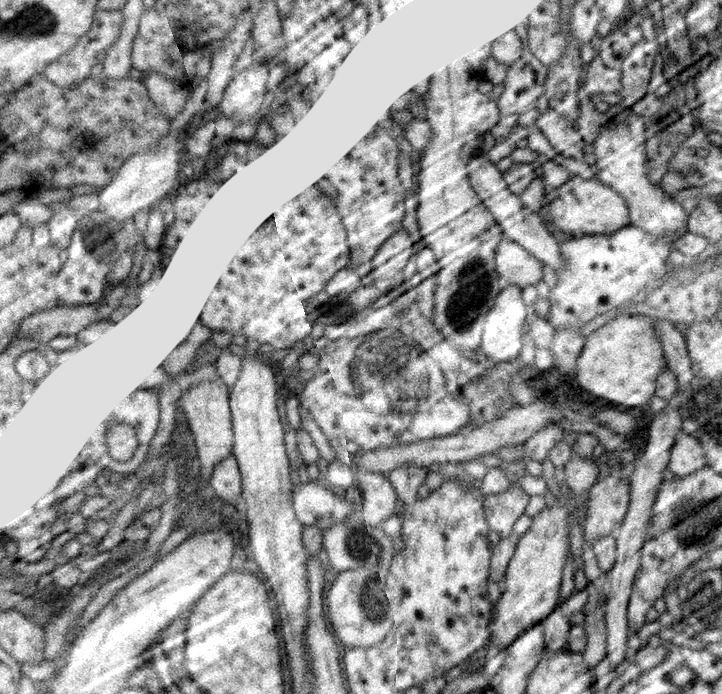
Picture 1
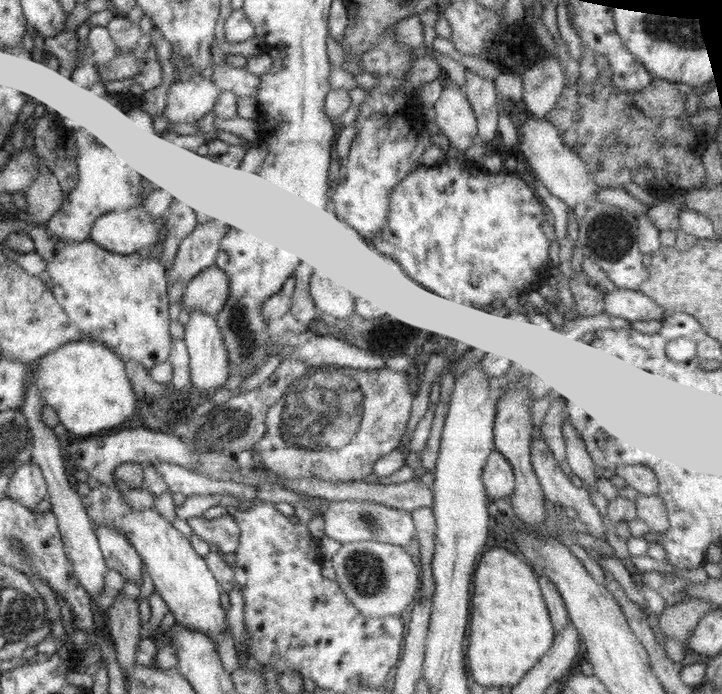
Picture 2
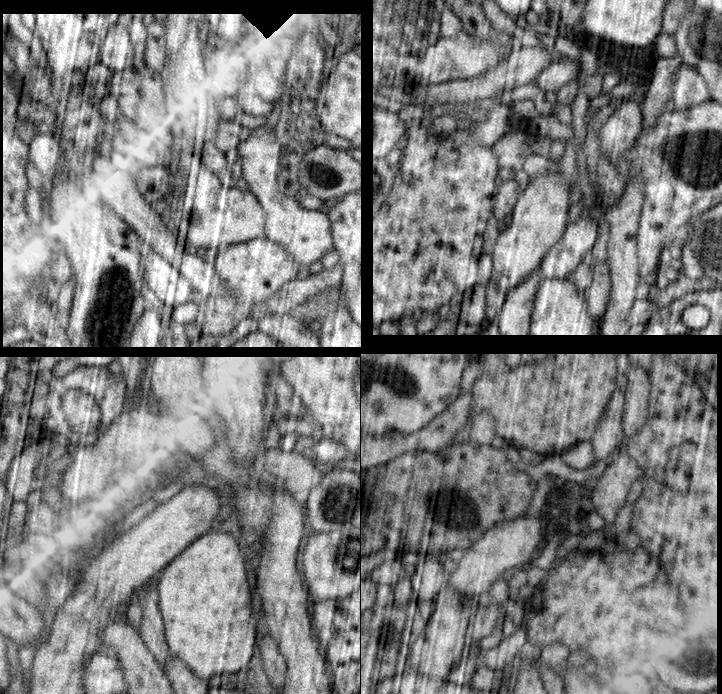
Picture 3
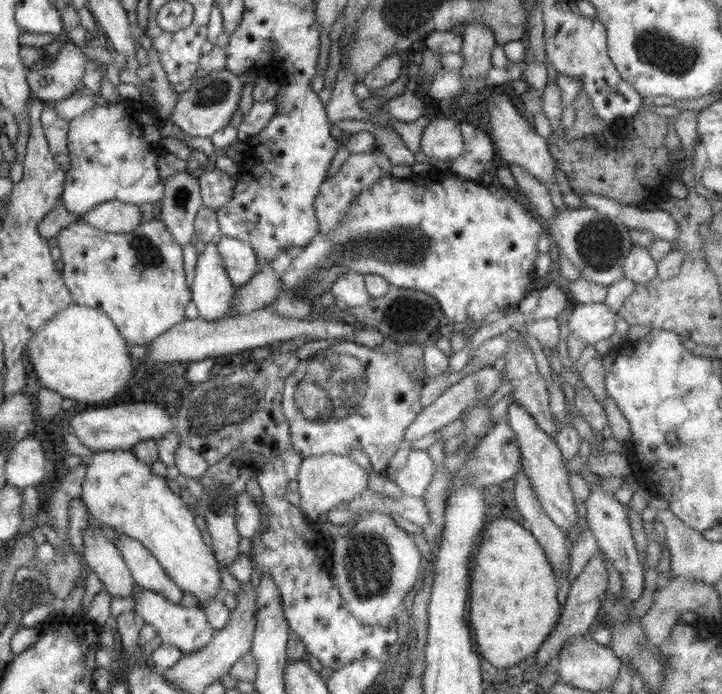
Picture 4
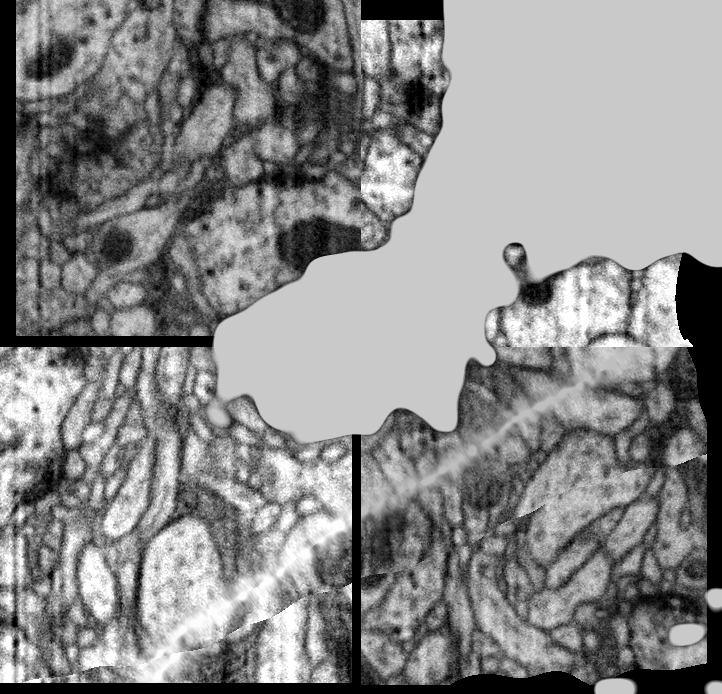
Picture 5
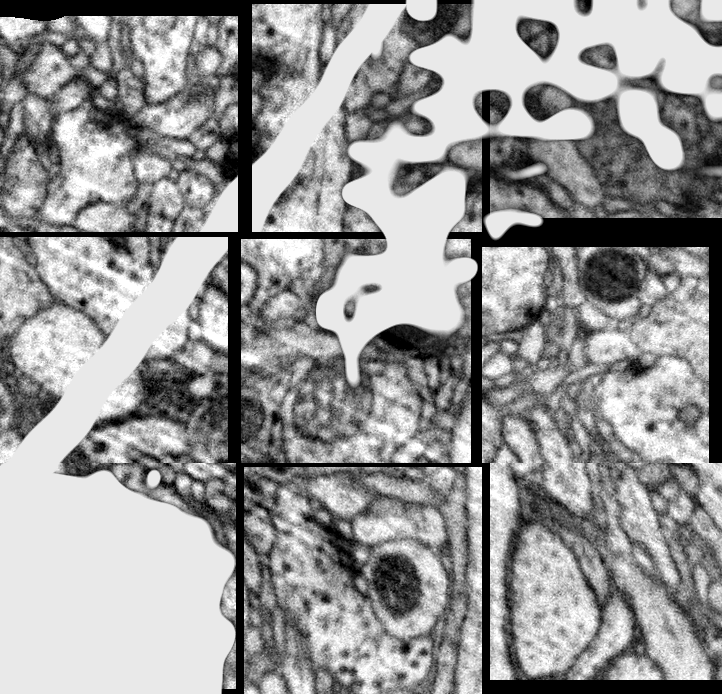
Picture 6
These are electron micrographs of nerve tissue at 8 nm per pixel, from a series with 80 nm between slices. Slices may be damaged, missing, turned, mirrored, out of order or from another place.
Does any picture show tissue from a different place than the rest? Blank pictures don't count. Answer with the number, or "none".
none

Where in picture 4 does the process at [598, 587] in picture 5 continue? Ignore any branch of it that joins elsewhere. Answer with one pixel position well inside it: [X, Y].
[187, 628]

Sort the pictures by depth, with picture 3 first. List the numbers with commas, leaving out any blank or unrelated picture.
3, 1, 2, 6, 4, 5

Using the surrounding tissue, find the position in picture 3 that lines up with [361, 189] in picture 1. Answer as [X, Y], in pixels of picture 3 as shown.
[698, 548]

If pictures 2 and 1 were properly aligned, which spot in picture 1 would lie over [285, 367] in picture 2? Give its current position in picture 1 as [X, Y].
[426, 330]

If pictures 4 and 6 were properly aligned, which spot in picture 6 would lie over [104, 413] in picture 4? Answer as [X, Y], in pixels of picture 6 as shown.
[107, 430]

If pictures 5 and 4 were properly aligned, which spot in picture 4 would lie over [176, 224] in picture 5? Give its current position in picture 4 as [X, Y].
[537, 224]

